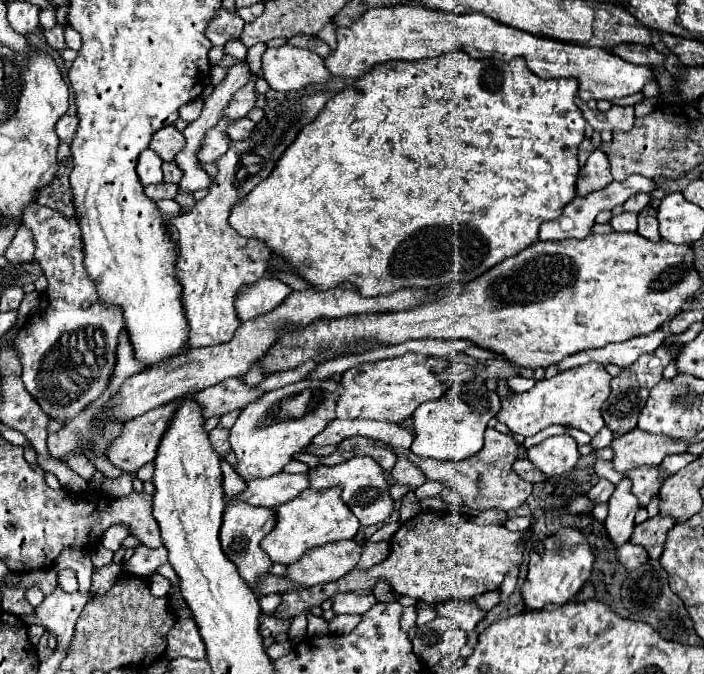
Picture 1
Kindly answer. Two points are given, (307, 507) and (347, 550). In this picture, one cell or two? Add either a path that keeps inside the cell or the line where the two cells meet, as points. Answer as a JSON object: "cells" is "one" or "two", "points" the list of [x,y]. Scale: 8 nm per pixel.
{"cells":"two","points":[[287,566],[301,559],[306,554],[306,551],[310,549],[326,545],[326,543],[354,540]]}

